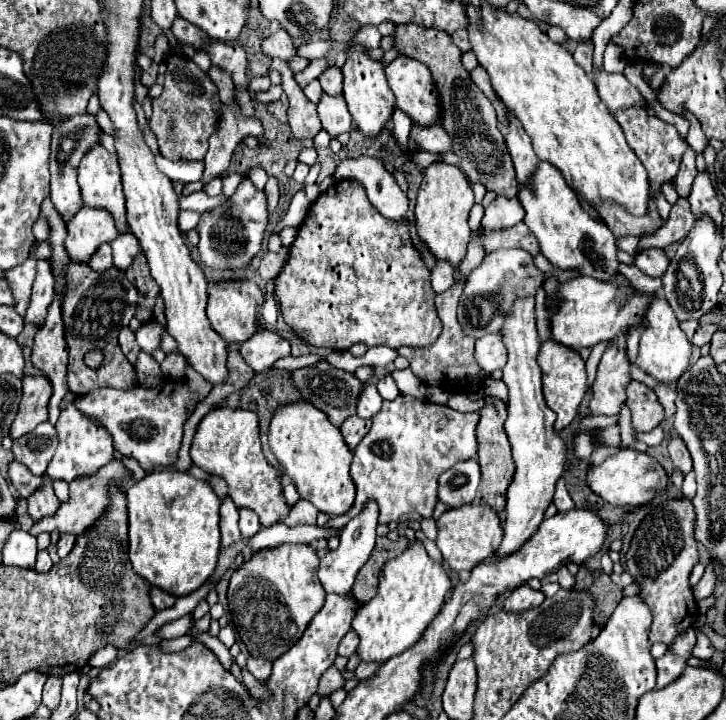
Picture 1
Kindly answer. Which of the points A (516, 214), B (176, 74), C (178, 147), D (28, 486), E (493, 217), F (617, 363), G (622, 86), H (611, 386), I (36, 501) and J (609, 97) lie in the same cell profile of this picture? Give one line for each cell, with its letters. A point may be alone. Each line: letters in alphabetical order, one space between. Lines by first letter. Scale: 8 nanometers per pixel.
A E
B C
D
F H
G J
I

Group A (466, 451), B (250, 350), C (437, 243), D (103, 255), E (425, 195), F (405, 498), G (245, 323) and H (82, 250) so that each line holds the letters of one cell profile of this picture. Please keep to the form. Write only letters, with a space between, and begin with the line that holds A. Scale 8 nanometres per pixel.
A F
B
C E
D
G
H

